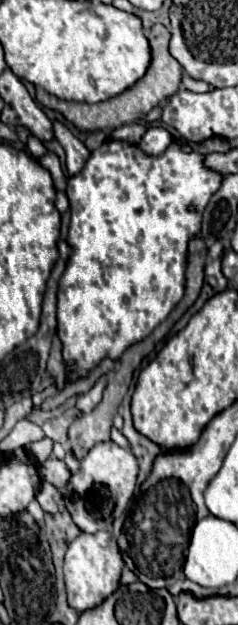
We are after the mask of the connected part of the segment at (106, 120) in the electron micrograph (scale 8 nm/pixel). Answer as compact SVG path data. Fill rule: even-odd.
M162 24L152 26L152 30L148 32L148 40L150 40L150 48L152 48L152 64L148 68L148 72L144 74L142 80L138 80L132 88L128 88L126 92L122 92L120 96L114 96L106 102L98 102L98 104L84 104L84 102L66 102L66 100L58 100L56 96L48 94L42 88L36 88L36 100L54 110L60 112L68 122L72 122L80 132L96 132L96 130L104 130L110 132L122 124L130 124L130 122L138 122L142 120L154 106L158 106L162 100L166 100L168 96L176 94L180 88L180 80L182 80L182 66L170 56L168 52L168 42L170 42L170 32L168 28L164 28Z

